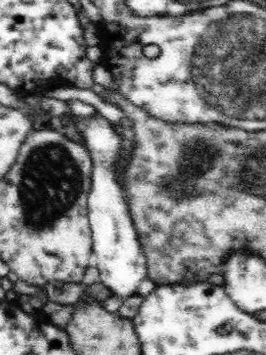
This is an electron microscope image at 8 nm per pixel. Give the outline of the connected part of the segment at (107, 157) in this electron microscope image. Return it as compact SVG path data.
M98 112L93 117L78 117L67 114L83 134L86 149L92 159L91 188L87 199L87 218L91 227L93 241L90 252L90 266L100 271L101 283L112 296L130 298L138 293L140 282L147 278L148 258L138 241L138 232L134 229L125 189L116 181L116 162L122 152L122 137L114 130L114 124Z

